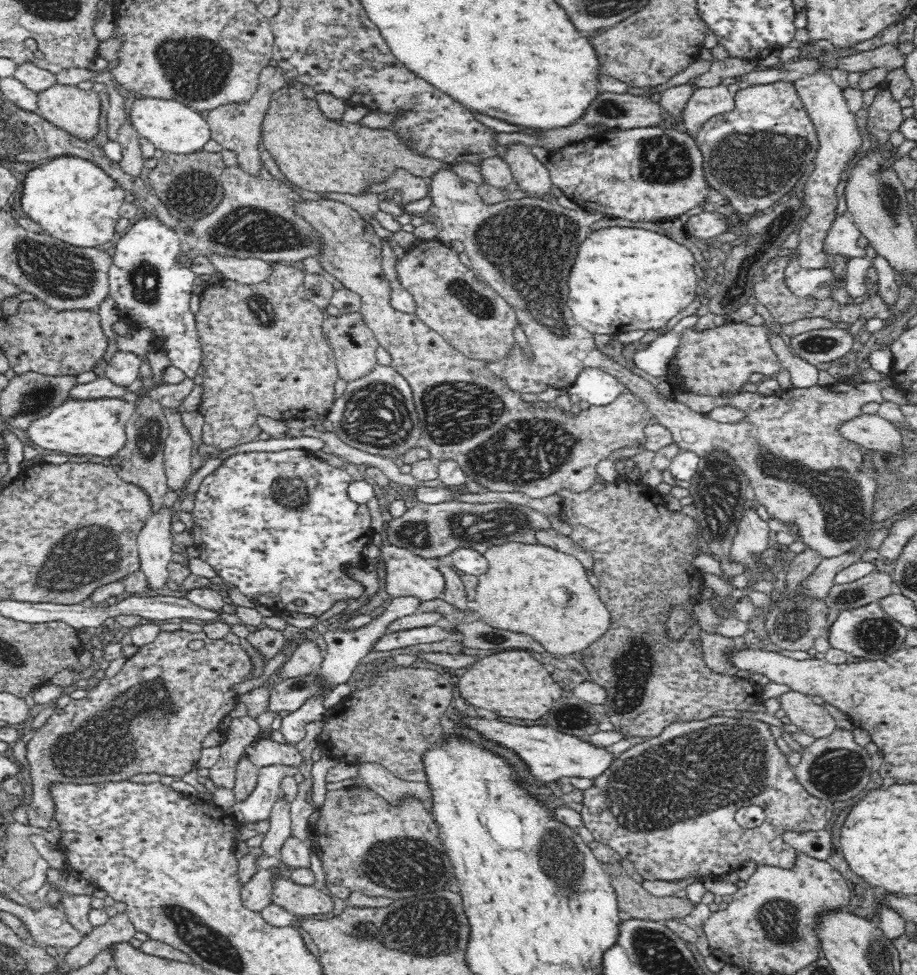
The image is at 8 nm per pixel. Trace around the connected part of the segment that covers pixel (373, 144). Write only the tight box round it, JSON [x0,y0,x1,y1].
[261,84,483,195]

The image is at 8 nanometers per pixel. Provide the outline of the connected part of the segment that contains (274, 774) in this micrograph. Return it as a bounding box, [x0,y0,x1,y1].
[229,764,298,824]

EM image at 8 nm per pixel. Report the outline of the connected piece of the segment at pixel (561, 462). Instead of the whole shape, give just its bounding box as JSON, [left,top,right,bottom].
[295,199,652,498]

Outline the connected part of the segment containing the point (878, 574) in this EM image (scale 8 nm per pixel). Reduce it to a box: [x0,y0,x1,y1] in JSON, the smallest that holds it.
[824,570,894,613]

